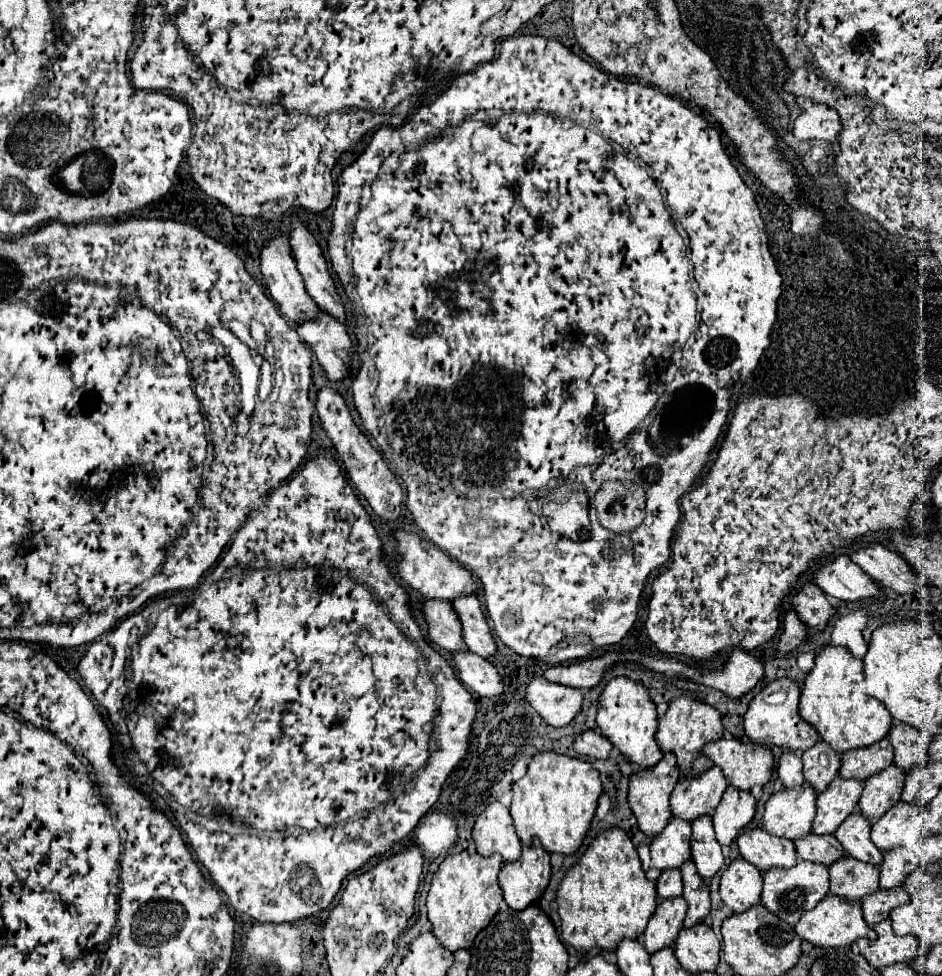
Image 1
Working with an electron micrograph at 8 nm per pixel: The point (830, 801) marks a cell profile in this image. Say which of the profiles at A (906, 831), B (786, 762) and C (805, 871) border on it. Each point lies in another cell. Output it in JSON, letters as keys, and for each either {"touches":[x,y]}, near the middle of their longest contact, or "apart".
{"A":"apart","B":"apart","C":"apart"}

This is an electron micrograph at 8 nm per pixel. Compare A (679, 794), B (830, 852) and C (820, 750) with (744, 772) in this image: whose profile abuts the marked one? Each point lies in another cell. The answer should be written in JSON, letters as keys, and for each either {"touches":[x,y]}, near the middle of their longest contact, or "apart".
{"A":{"touches":[723,772]},"B":"apart","C":"apart"}

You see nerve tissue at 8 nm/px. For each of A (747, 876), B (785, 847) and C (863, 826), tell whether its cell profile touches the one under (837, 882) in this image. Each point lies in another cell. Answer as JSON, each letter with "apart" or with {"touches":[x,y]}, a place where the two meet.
{"A":"apart","B":"apart","C":{"touches":[861,860]}}

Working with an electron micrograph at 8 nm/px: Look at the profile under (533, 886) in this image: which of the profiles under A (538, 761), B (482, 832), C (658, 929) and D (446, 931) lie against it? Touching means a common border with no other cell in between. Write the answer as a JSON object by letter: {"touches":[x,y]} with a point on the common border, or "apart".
{"A":{"touches":[541,844]},"B":{"touches":[517,859]},"C":"apart","D":{"touches":[498,881]}}

